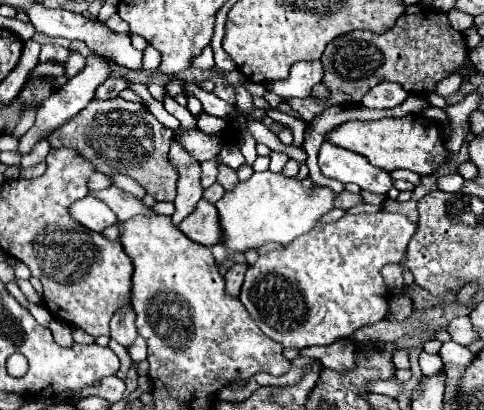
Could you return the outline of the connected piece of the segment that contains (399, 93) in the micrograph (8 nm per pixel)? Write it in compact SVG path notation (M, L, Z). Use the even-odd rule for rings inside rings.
M381 82L379 86L371 88L361 100L363 106L367 108L395 108L399 106L409 94L395 82Z

